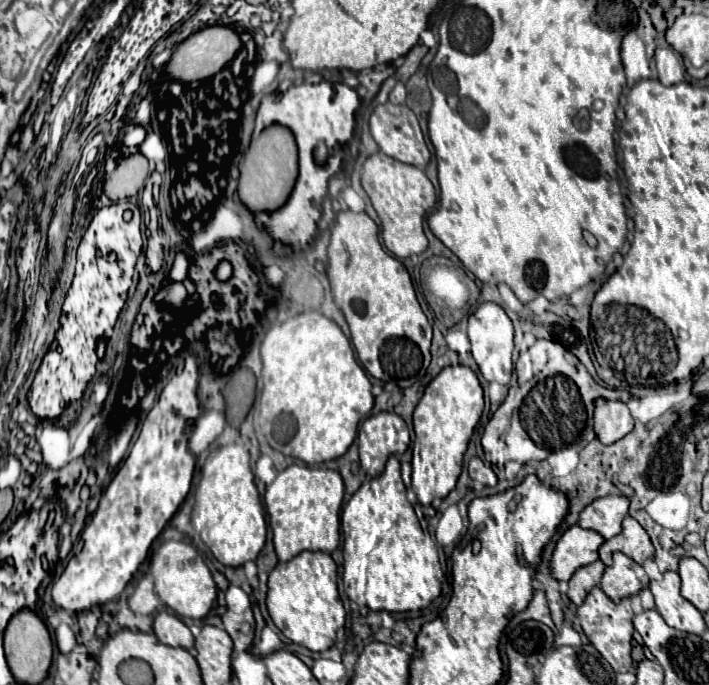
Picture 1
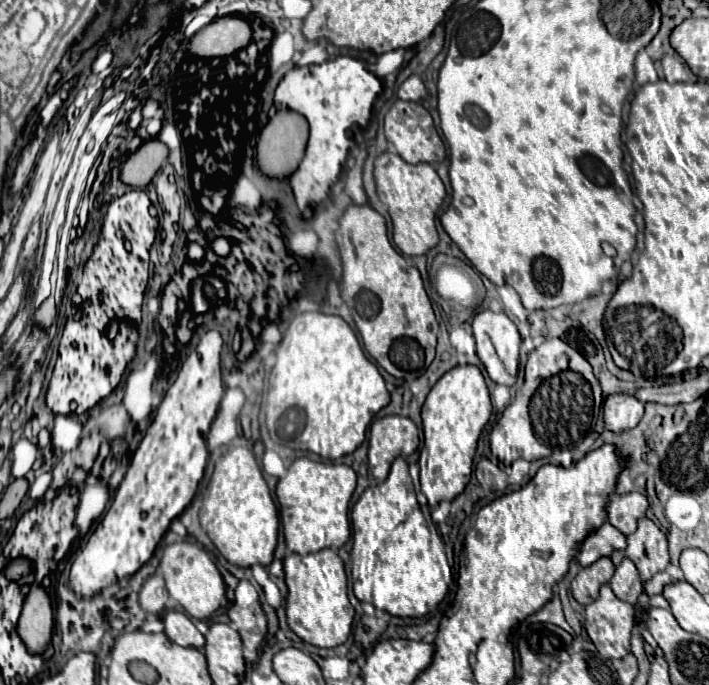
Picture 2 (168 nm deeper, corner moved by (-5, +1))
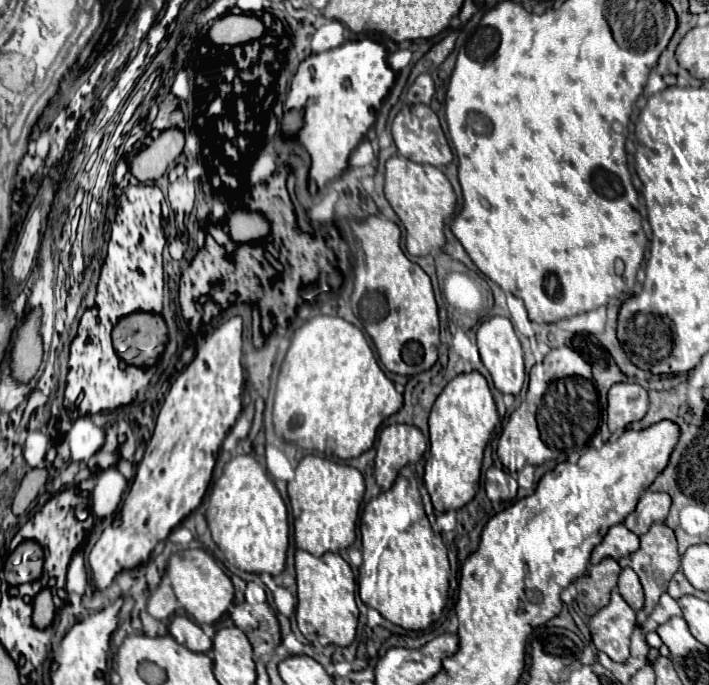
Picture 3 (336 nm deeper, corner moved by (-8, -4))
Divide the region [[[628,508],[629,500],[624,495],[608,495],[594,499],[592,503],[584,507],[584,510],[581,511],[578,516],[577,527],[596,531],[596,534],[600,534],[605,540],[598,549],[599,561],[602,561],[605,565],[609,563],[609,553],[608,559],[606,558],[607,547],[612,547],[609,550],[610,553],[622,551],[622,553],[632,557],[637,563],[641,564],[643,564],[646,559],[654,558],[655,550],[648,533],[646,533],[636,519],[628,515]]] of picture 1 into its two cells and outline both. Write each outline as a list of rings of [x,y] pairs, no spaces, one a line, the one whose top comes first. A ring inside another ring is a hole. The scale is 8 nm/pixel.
[[[608,495],[594,499],[578,516],[577,527],[596,531],[608,540],[622,531],[622,521],[628,515],[629,500],[624,495]]]
[[[627,515],[626,518],[622,521],[622,531],[618,533],[618,535],[615,535],[615,537],[612,537],[608,540],[605,540],[602,545],[600,545],[600,548],[598,549],[599,554],[599,561],[602,561],[602,563],[605,563],[605,565],[608,565],[609,563],[609,553],[608,553],[608,559],[606,558],[606,548],[612,547],[609,551],[610,553],[613,553],[615,551],[622,551],[622,553],[628,555],[629,557],[632,557],[632,559],[636,560],[637,563],[643,564],[646,559],[653,559],[654,558],[654,547],[650,541],[650,537],[648,536],[648,533],[641,527],[640,523],[636,521],[636,519],[633,519],[633,517]]]

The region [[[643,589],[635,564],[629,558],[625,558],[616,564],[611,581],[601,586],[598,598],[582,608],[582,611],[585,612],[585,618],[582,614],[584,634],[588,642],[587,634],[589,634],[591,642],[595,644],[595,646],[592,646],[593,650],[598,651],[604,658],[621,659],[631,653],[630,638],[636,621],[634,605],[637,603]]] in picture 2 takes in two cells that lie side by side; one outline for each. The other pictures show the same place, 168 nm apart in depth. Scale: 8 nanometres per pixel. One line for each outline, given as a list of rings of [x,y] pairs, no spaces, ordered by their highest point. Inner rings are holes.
[[[629,558],[616,564],[615,572],[608,585],[619,600],[629,602],[631,605],[637,603],[644,589],[638,570]]]
[[[605,584],[601,586],[598,598],[582,608],[582,611],[585,612],[585,618],[582,614],[584,634],[588,642],[587,634],[589,634],[591,642],[595,644],[595,646],[592,646],[593,650],[598,651],[601,656],[609,659],[625,658],[627,654],[631,653],[630,638],[636,621],[634,617],[634,605],[619,600],[609,585]]]

